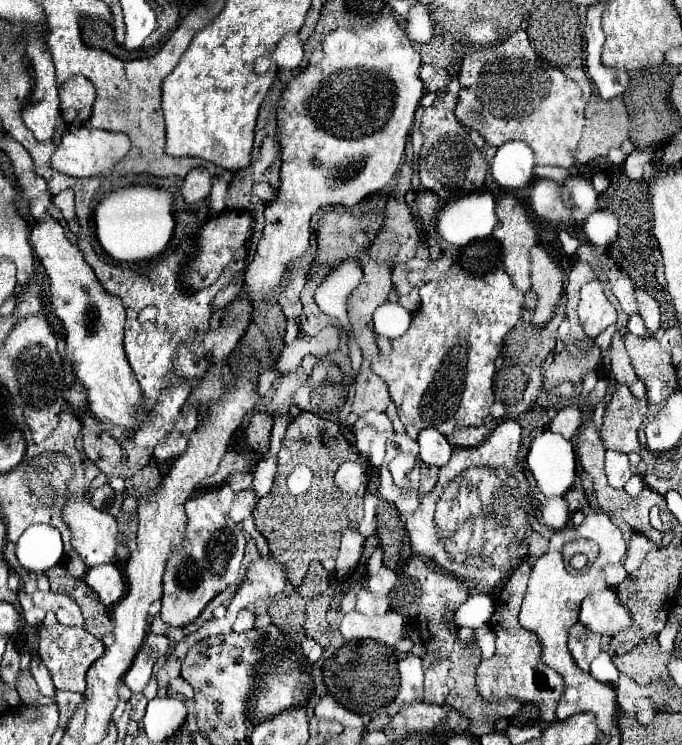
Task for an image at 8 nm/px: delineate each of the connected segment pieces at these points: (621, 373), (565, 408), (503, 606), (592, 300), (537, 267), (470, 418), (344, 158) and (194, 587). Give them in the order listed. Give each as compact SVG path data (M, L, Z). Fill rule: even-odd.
M615 332L611 340L611 372L617 384L625 384L625 386L631 386L633 380L637 378L633 366L629 364L629 358L623 356L623 338L619 332Z
M573 402L573 404L563 404L561 408L555 410L553 424L549 428L551 428L551 432L557 432L567 440L573 440L575 434L579 432L579 428L581 428L581 422L583 422L581 420L581 410Z
M532 532L529 537L529 552L525 556L525 562L513 570L513 574L507 578L503 590L499 592L499 602L495 604L495 614L491 618L491 628L495 634L495 654L489 660L483 660L477 668L477 690L479 694L489 700L497 702L496 698L507 698L513 696L519 702L533 702L541 710L541 720L551 724L555 720L555 708L563 692L563 680L561 676L551 670L543 660L541 660L541 644L539 638L521 628L517 616L519 616L519 606L527 590L527 578L531 572L533 562L547 552L547 540L537 532Z
M591 280L581 288L581 300L577 306L581 326L589 338L599 336L607 326L617 320L613 304L603 294L603 286L599 280Z
M531 248L531 290L537 294L537 306L533 310L531 324L543 326L551 320L553 310L563 294L563 278L559 266L549 258L545 248Z
M451 266L443 278L431 280L431 282L427 282L425 286L421 286L419 294L421 294L421 308L419 308L419 312L413 316L409 330L407 330L401 338L391 340L391 348L393 348L393 350L391 350L389 356L379 354L379 356L371 362L371 370L387 382L389 394L391 394L393 402L397 404L399 418L401 418L401 422L405 424L405 432L407 432L407 436L409 436L411 440L417 440L419 430L425 428L425 426L429 426L429 424L423 422L421 418L443 418L443 434L451 434L453 430L465 428L465 426L481 426L481 424L485 422L485 418L489 416L489 408L491 408L491 404L495 402L495 394L493 394L495 358L499 356L499 352L501 352L501 348L503 348L503 338L505 338L507 332L519 322L521 312L523 312L523 292L519 292L519 290L513 288L513 284L511 284L511 280L509 280L509 276L507 276L507 272L505 272L503 268L495 268L495 270L489 270L489 272L483 274L483 276L477 276L477 274L465 272L461 266Z
M369 15L362 22L371 22L361 28L341 26L323 38L323 60L301 70L283 90L277 110L279 146L281 146L281 184L277 196L265 208L265 230L259 240L257 254L245 272L245 290L253 304L261 298L281 290L283 274L291 260L303 256L311 238L311 216L331 204L355 206L365 196L383 190L399 168L405 140L409 136L415 110L425 94L419 78L421 58L407 40L403 28L392 15Z
M221 484L205 494L199 494L185 502L187 528L185 540L179 552L173 552L165 566L161 620L169 626L191 624L205 606L225 588L233 586L239 576L239 564L243 560L245 538L239 526L229 518L233 492L229 484Z

